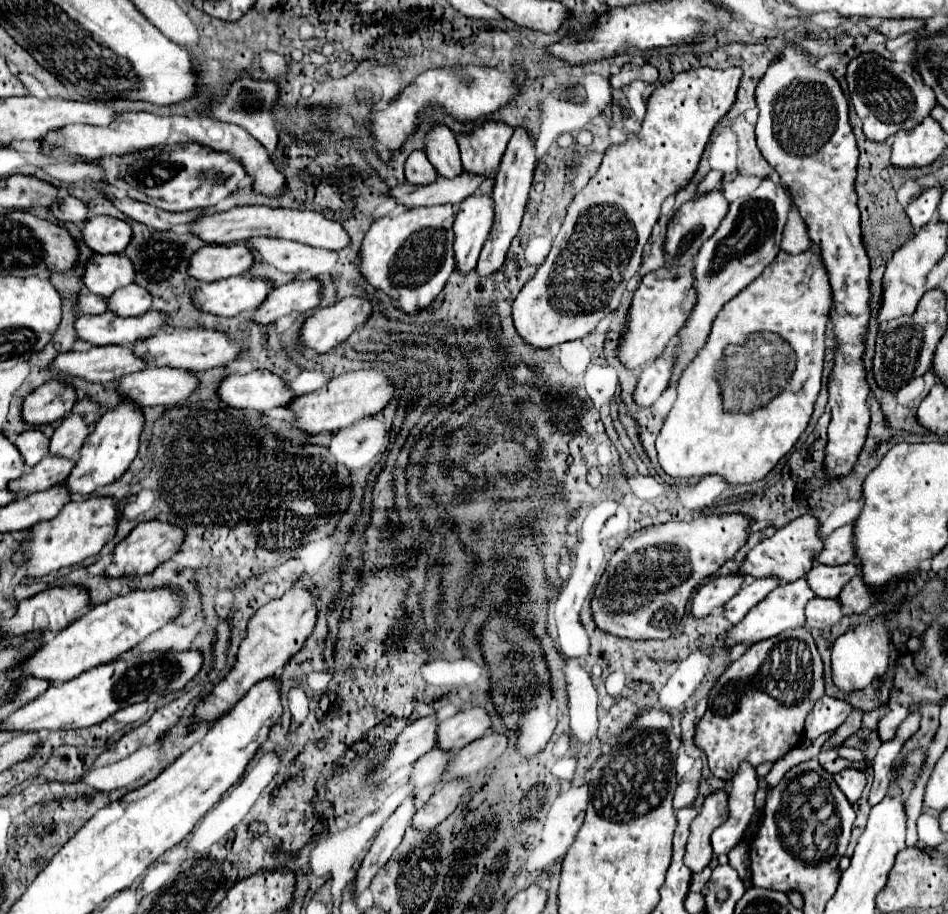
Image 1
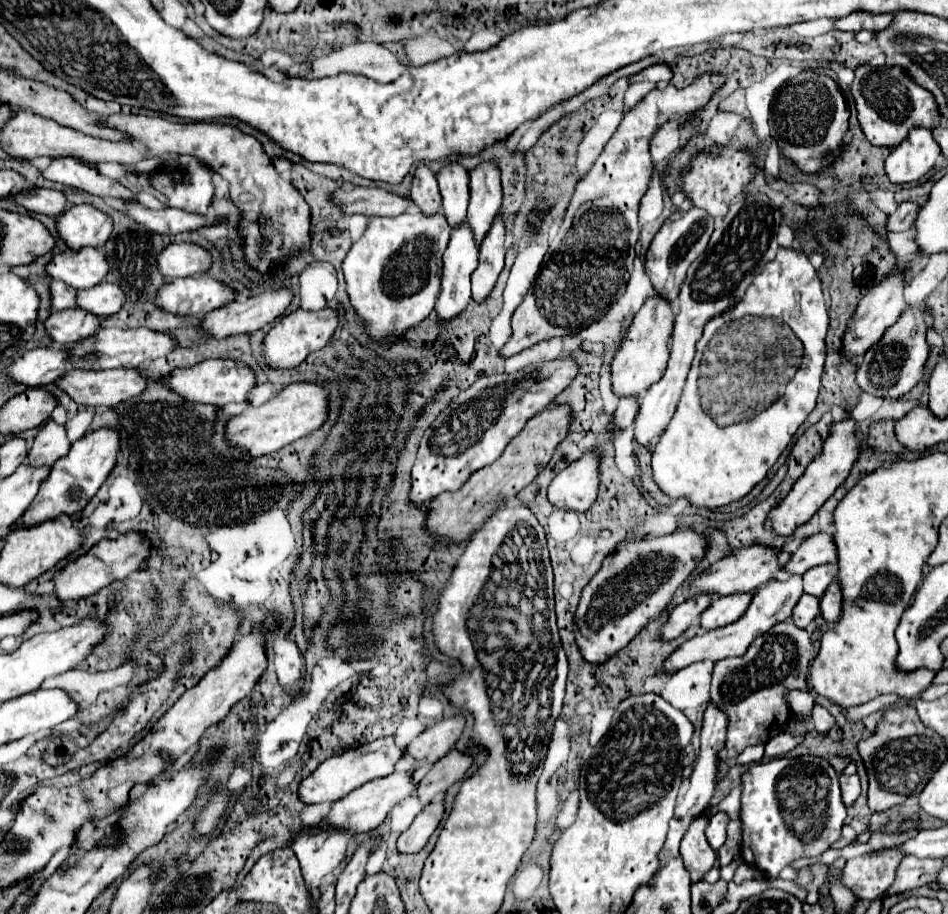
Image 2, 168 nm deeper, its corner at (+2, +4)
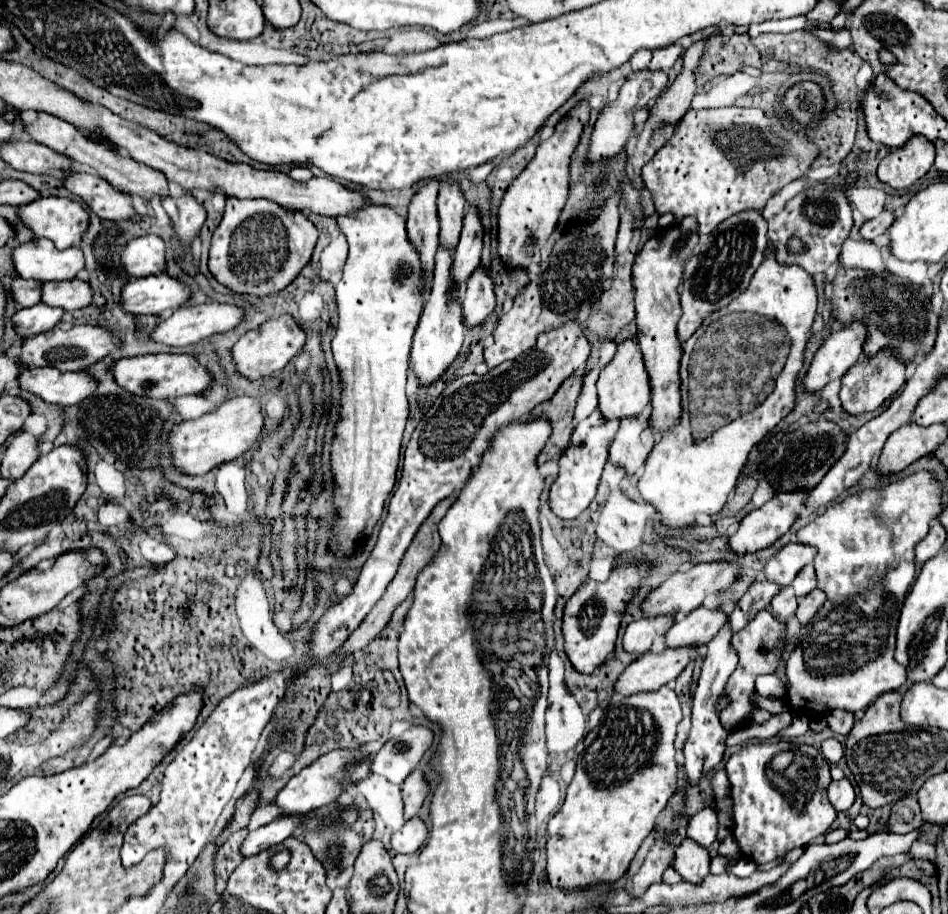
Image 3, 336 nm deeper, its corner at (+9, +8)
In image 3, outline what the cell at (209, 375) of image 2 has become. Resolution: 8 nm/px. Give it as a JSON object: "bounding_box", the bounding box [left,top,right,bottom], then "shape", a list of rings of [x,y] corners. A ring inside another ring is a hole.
{"bounding_box":[110,354,210,398],"shape":[[[146,354],[146,356],[132,356],[120,358],[110,372],[120,388],[148,398],[176,398],[186,394],[200,394],[210,384],[210,374],[198,360],[190,354]]]}

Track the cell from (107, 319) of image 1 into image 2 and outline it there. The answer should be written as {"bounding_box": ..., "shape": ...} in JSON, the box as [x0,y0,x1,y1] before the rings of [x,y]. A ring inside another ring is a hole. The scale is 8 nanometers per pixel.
{"bounding_box":[47,310,105,348],"shape":[[[63,310],[53,312],[47,320],[47,332],[53,338],[53,348],[61,346],[75,346],[75,342],[81,342],[83,338],[89,338],[95,334],[97,328],[101,328],[105,322],[103,316],[95,316],[87,310]]]}

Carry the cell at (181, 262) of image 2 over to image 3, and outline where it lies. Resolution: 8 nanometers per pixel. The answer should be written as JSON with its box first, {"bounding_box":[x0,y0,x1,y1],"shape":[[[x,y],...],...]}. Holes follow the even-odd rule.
{"bounding_box":[120,236,166,278],"shape":[[[142,236],[134,238],[124,246],[120,262],[128,276],[142,278],[150,274],[162,274],[166,270],[164,262],[164,242],[158,236]]]}

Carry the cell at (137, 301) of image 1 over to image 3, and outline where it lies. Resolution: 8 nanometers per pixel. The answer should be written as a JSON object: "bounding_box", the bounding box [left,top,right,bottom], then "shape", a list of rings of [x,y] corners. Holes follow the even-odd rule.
{"bounding_box":[42,278,92,310],"shape":[[[80,278],[64,282],[44,282],[42,302],[48,306],[58,306],[62,310],[80,310],[92,302],[92,288]]]}

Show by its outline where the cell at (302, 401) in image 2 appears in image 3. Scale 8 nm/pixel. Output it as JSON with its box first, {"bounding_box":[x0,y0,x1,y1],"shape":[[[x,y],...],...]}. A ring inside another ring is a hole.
{"bounding_box":[168,396,262,476],"shape":[[[240,396],[226,400],[214,412],[208,412],[196,420],[174,424],[168,434],[170,444],[170,460],[172,468],[178,474],[186,476],[200,476],[210,472],[214,466],[230,462],[242,456],[246,450],[256,448],[258,438],[262,432],[262,414],[260,414],[260,400],[250,396]]]}

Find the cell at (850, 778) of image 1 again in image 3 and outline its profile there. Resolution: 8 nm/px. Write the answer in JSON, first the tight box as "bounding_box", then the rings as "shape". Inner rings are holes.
{"bounding_box":[828,778,854,812],"shape":[[[842,778],[828,786],[828,800],[836,812],[846,812],[854,804],[854,788],[852,784]]]}

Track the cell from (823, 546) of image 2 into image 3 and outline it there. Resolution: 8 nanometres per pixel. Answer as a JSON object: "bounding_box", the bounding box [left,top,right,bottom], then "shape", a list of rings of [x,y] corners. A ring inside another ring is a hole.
{"bounding_box":[764,542,816,586],"shape":[[[790,542],[764,566],[766,580],[788,586],[796,578],[796,574],[814,560],[814,556],[816,550],[812,546]]]}

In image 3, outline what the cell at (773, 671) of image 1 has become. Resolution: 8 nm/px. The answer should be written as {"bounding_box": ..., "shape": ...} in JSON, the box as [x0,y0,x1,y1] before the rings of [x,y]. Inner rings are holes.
{"bounding_box":[720,608,786,730],"shape":[[[764,608],[764,610],[760,610],[760,614],[756,614],[756,618],[752,622],[748,622],[748,626],[744,626],[744,630],[738,630],[732,636],[732,646],[736,648],[740,660],[738,660],[736,670],[732,672],[732,676],[726,682],[726,694],[730,696],[730,706],[724,712],[720,712],[720,722],[726,730],[732,730],[732,728],[748,722],[748,714],[754,710],[754,706],[750,704],[750,696],[754,692],[754,680],[760,674],[776,672],[778,658],[780,658],[782,646],[784,646],[784,644],[780,644],[784,638],[784,632],[786,632],[786,626],[782,622],[778,622],[770,614],[768,608]]]}

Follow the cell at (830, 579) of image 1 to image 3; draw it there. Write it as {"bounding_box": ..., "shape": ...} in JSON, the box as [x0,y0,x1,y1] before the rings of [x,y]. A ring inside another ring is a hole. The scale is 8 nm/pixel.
{"bounding_box":[792,564,816,596],"shape":[[[812,564],[804,566],[804,570],[800,570],[800,574],[792,582],[792,588],[794,588],[796,596],[806,596],[808,592],[812,592],[816,588],[816,572],[814,572]]]}

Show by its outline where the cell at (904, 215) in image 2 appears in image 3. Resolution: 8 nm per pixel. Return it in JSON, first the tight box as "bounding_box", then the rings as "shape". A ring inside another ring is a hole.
{"bounding_box":[860,210,894,240],"shape":[[[884,210],[884,212],[878,214],[876,218],[864,222],[864,226],[860,228],[860,236],[866,238],[866,240],[874,240],[876,236],[884,234],[884,232],[892,226],[892,222],[894,222],[894,214],[888,212],[888,210]]]}

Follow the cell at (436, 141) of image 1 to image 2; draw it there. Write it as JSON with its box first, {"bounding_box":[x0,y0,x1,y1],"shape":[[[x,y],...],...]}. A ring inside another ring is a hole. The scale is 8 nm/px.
{"bounding_box":[437,164,469,226],"shape":[[[447,164],[437,172],[437,182],[443,198],[443,214],[451,226],[465,220],[469,204],[469,176],[461,164]]]}

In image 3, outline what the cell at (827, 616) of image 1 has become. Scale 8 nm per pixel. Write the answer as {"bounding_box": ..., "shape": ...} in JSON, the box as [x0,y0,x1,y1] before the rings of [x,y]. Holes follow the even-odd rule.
{"bounding_box":[770,586,798,622],"shape":[[[792,586],[782,588],[780,594],[776,594],[776,598],[772,598],[772,602],[770,602],[772,616],[774,616],[776,620],[780,620],[780,622],[786,622],[786,618],[796,612],[796,606],[798,606],[798,600],[796,600],[796,596],[794,596]]]}

